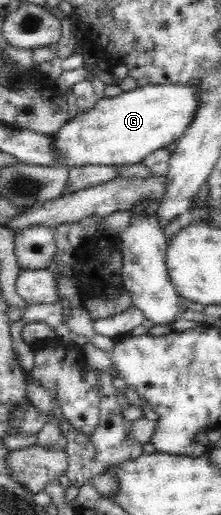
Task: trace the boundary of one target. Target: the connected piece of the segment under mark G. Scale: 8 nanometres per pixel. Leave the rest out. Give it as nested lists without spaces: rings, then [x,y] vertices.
[[[166,83],[164,85],[145,85],[144,87],[137,86],[135,89],[130,91],[122,92],[120,95],[111,98],[100,98],[92,109],[89,109],[84,113],[76,113],[76,115],[69,119],[63,126],[62,129],[57,134],[52,135],[54,137],[54,142],[58,146],[59,151],[63,153],[65,165],[67,169],[71,167],[80,167],[80,165],[130,165],[141,163],[150,153],[154,153],[157,149],[166,148],[173,141],[180,140],[184,137],[186,129],[194,121],[197,109],[201,106],[201,92],[202,85],[184,85],[182,83]]]

